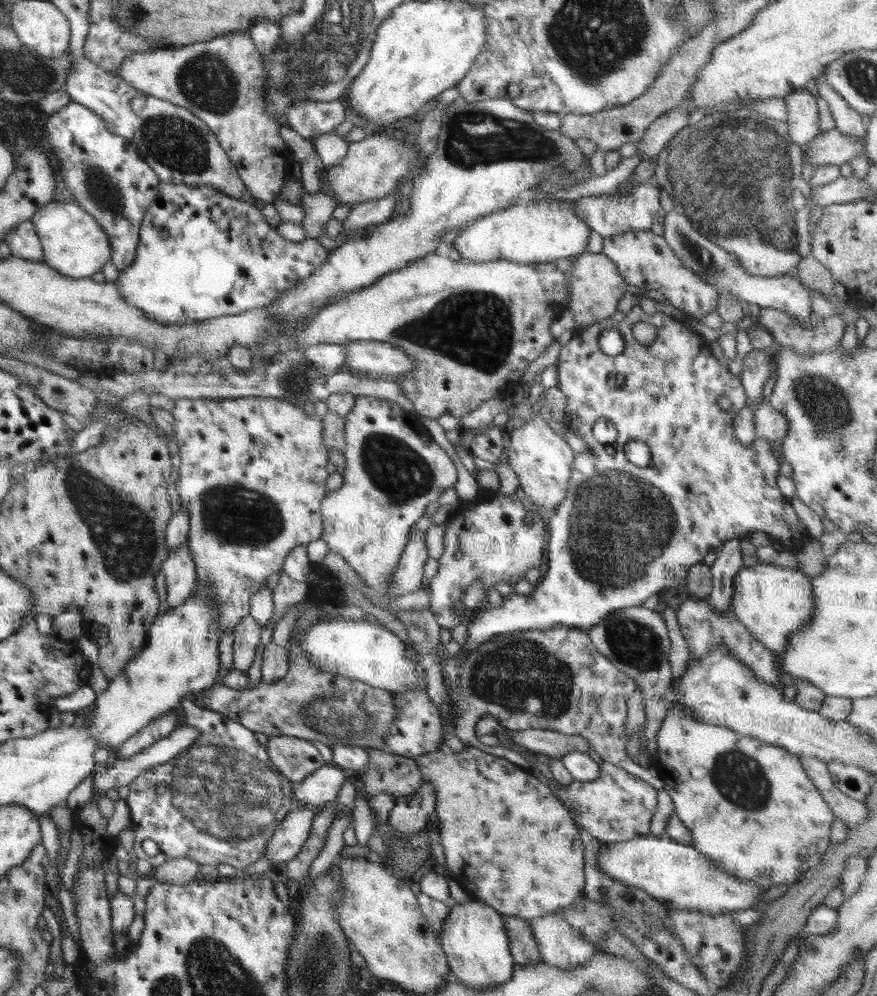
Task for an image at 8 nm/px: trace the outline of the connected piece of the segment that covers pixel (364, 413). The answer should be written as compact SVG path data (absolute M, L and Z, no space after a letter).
M363 395L356 396L354 407L350 414L345 417L345 449L343 454L346 458L346 466L341 475L344 477L344 483L334 490L334 493L327 494L322 500L321 515L322 515L322 532L321 538L328 545L329 550L338 552L346 560L346 564L356 572L356 574L365 582L365 586L376 590L376 592L389 593L389 580L393 572L396 570L399 563L402 551L405 549L406 543L409 539L409 534L415 526L418 519L423 516L428 504L435 502L448 487L454 487L457 482L458 471L452 463L448 454L431 438L425 428L422 426L418 418L415 418L414 411L407 412L406 410L398 407L390 400L379 400L374 397L364 397Z

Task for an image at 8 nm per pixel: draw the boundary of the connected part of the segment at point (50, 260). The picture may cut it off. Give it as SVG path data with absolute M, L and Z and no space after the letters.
M73 199L49 202L29 220L42 240L43 263L72 278L86 278L111 260L108 235L96 219Z

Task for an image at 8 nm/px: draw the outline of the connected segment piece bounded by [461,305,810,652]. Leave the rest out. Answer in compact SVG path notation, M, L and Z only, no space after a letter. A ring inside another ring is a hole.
M635 305L628 312L623 321L613 321L611 318L601 320L592 326L585 327L584 329L576 329L573 337L565 344L561 345L560 355L555 364L558 372L558 385L557 388L566 396L565 408L565 424L569 429L580 437L584 443L587 444L588 452L577 453L571 464L571 475L568 479L568 494L566 498L558 504L558 508L553 514L547 515L545 523L548 524L548 571L542 582L535 585L535 589L528 595L516 594L504 599L504 602L497 607L476 609L467 626L468 638L464 646L461 647L461 652L469 652L474 650L480 645L488 641L492 641L496 635L504 635L507 632L516 632L520 630L536 630L536 629L549 629L558 625L569 627L576 627L577 629L587 630L591 626L598 624L601 619L608 614L618 609L625 609L631 606L642 605L646 598L652 594L659 594L669 588L676 588L680 584L684 584L687 580L689 568L696 563L702 562L704 556L708 552L718 550L727 540L730 539L746 539L748 534L755 530L761 530L772 538L781 542L786 550L795 552L795 550L802 544L804 539L810 539L806 526L796 515L792 508L791 502L785 498L776 485L776 477L779 475L781 458L776 457L770 447L768 439L756 439L748 447L744 447L738 443L734 438L734 418L742 410L744 402L746 401L745 389L743 388L741 378L734 377L731 372L724 366L721 366L718 361L718 354L713 350L713 345L707 342L700 333L692 329L687 320L678 320L674 317L668 316L662 311L654 314L647 314L640 306ZM636 322L648 322L657 327L658 336L647 345L642 345L632 336L632 325ZM613 328L617 330L624 339L624 350L618 356L606 356L602 354L599 347L599 335L602 331ZM616 372L624 376L624 386L613 389L608 386L608 380L611 373ZM726 398L732 403L729 410L723 410L718 406L718 399ZM605 418L612 422L616 430L618 430L618 438L612 446L601 444L593 436L593 426L596 420ZM638 440L648 444L651 450L652 462L650 466L641 467L634 466L632 462L626 460L624 456L624 444Z

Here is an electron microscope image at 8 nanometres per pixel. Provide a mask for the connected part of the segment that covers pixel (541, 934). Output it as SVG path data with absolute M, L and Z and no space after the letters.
M550 913L530 920L544 963L562 970L584 966L596 953L592 943L581 937L562 914Z

